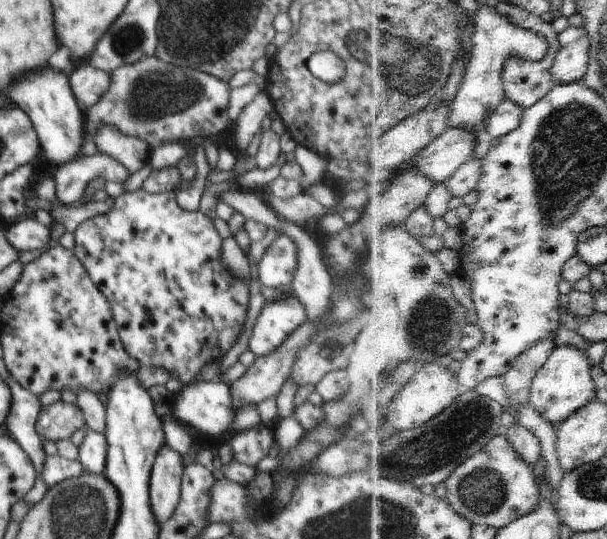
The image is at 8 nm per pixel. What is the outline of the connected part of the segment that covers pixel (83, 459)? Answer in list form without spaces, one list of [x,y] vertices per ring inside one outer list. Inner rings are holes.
[[[87,428],[84,441],[79,447],[79,460],[84,467],[84,472],[94,475],[104,474],[106,453],[108,453],[108,445],[106,445],[105,435]]]

